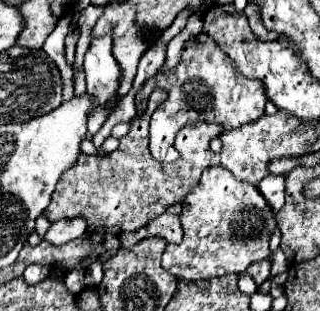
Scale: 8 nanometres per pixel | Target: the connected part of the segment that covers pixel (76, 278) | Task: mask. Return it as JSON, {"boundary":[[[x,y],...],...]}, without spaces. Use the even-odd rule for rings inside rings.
{"boundary":[[[73,267],[73,269],[65,275],[65,285],[67,285],[67,289],[69,289],[71,293],[79,295],[79,291],[83,291],[83,287],[85,287],[83,275],[85,275],[83,267]]]}

